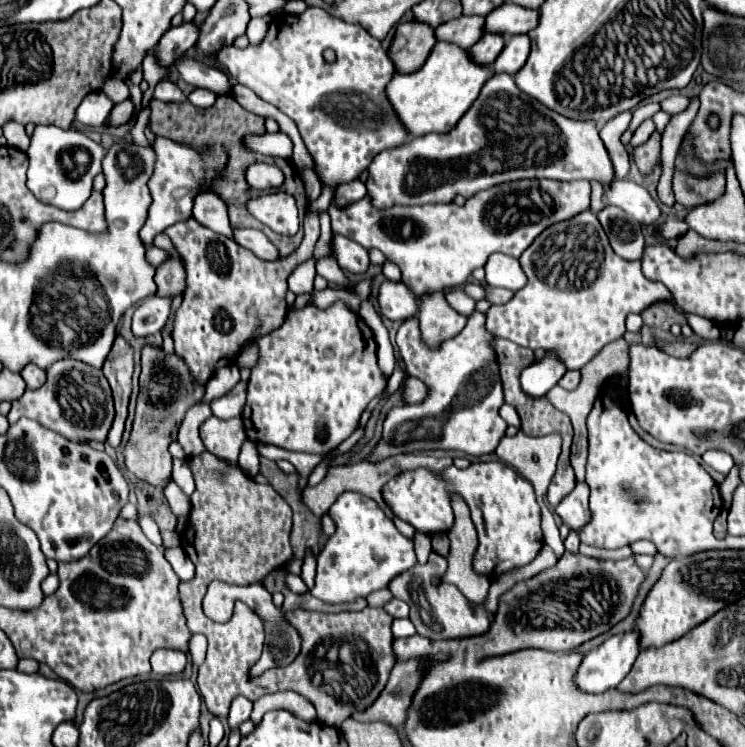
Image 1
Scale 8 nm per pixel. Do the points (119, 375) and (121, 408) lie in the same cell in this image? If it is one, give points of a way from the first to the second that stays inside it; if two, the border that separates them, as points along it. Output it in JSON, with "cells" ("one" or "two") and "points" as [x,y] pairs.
{"cells":"one","points":[[125,394]]}

